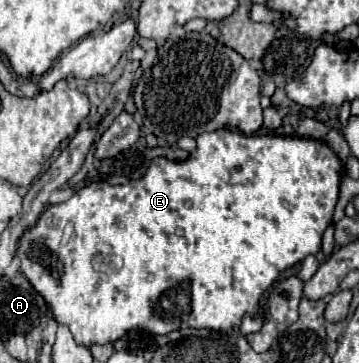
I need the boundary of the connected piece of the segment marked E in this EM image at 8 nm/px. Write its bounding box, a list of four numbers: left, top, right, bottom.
[17,129,343,347]

